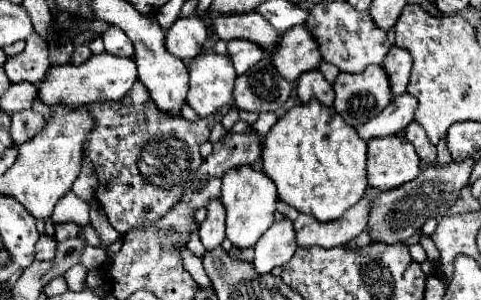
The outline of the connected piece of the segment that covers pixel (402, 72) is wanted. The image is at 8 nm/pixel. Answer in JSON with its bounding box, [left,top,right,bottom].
[384,46,412,96]

